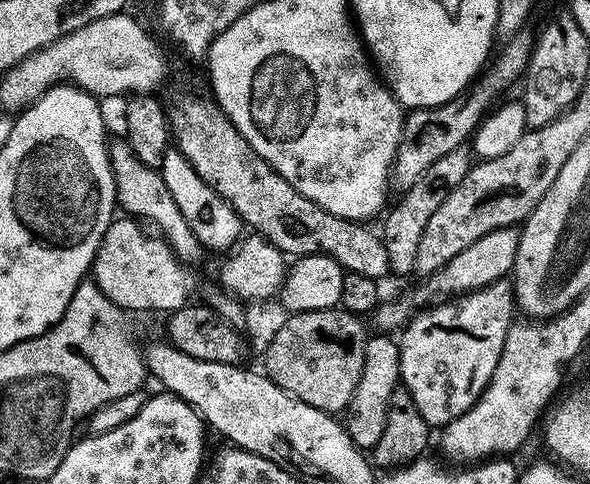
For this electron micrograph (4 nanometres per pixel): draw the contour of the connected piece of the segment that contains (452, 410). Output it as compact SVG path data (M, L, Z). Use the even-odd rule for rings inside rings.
M499 278L481 290L421 309L403 327L398 338L400 381L414 396L414 404L418 404L418 412L429 427L447 426L476 403L490 376L494 376L494 368L498 368L502 344L506 344L508 330L514 325L512 313L517 310L513 283Z

